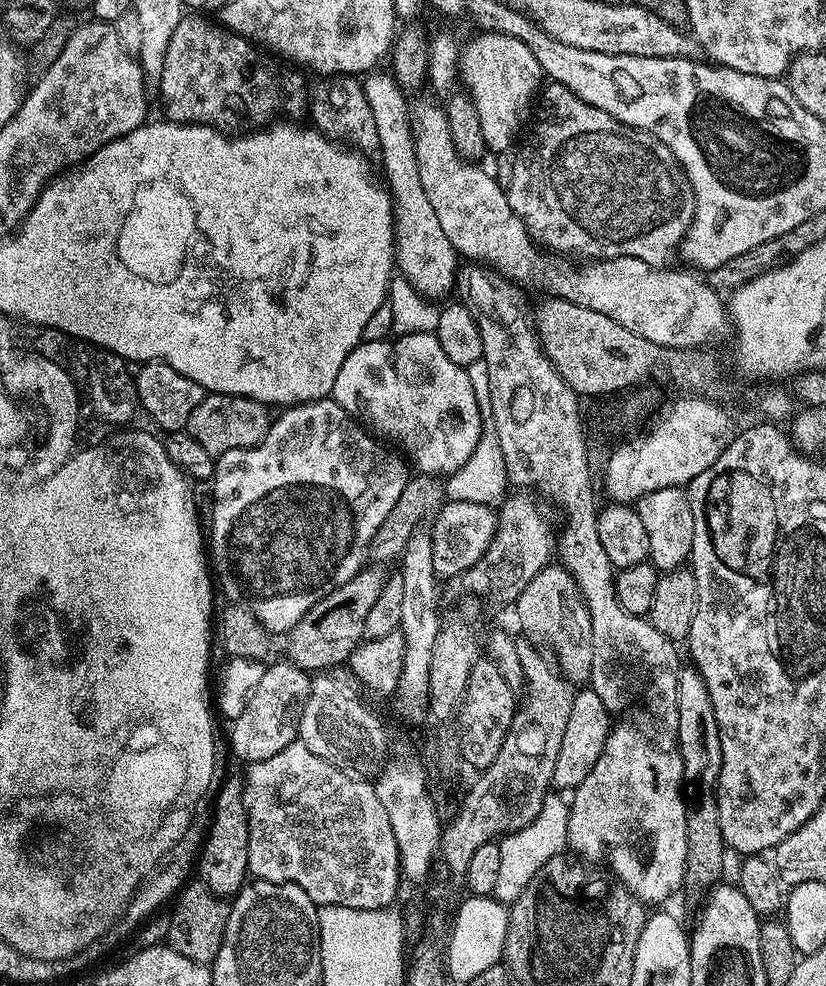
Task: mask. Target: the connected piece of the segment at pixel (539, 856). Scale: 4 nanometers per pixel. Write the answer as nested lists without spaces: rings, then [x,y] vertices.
[[[549,792],[543,800],[542,810],[534,822],[527,824],[516,832],[507,833],[499,841],[501,870],[498,873],[497,885],[493,899],[506,906],[511,905],[522,894],[522,890],[533,880],[534,874],[545,865],[550,858],[561,855],[567,847],[569,826],[569,803],[559,797],[556,792]]]

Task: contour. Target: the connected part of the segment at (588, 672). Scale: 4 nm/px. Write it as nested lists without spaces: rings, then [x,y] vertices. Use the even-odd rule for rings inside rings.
[[[549,563],[532,579],[516,599],[514,611],[524,623],[523,635],[540,646],[556,648],[554,660],[564,677],[574,686],[584,686],[592,679],[594,638],[588,607],[580,599],[576,580],[559,563]]]

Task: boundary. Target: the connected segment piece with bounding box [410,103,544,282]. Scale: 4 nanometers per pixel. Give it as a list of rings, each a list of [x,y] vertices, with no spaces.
[[[413,103],[410,109],[422,188],[434,206],[443,233],[457,253],[465,261],[468,259],[468,262],[487,266],[517,282],[525,282],[535,272],[542,271],[541,249],[522,218],[518,218],[512,209],[507,191],[499,184],[499,179],[488,176],[483,167],[473,166],[458,154],[450,136],[447,111],[436,104]]]

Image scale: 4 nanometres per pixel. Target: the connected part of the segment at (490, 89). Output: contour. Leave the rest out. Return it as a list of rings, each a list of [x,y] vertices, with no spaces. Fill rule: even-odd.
[[[480,32],[460,49],[460,71],[467,95],[472,97],[478,116],[482,118],[482,134],[489,149],[501,154],[516,140],[516,131],[532,104],[532,95],[541,87],[542,73],[538,58],[522,42],[513,36],[497,32]],[[540,84],[540,85],[539,85]]]

